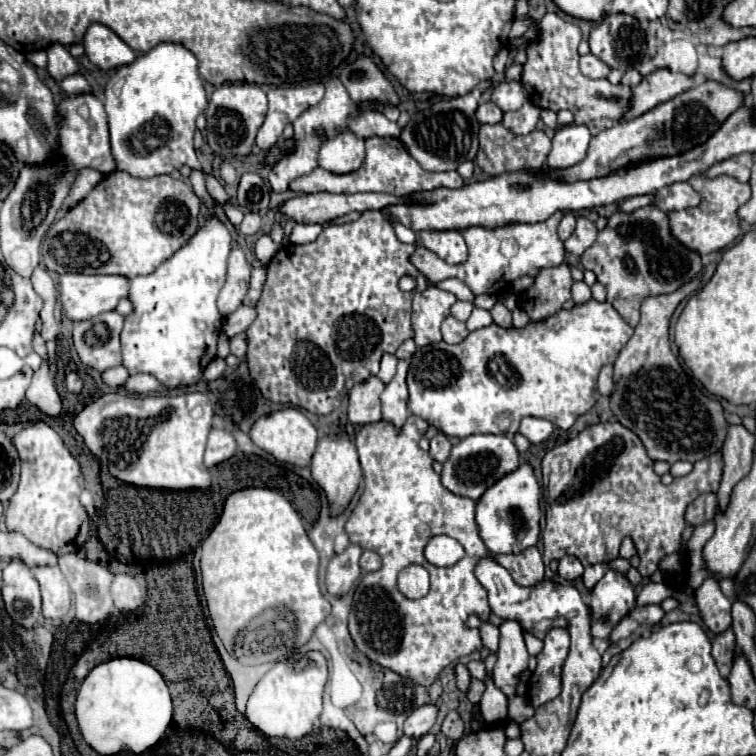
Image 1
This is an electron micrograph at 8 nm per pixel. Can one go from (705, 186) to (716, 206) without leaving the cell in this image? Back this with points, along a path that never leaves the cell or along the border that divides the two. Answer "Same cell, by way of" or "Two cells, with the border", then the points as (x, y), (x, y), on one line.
Same cell, by way of (719, 195)

